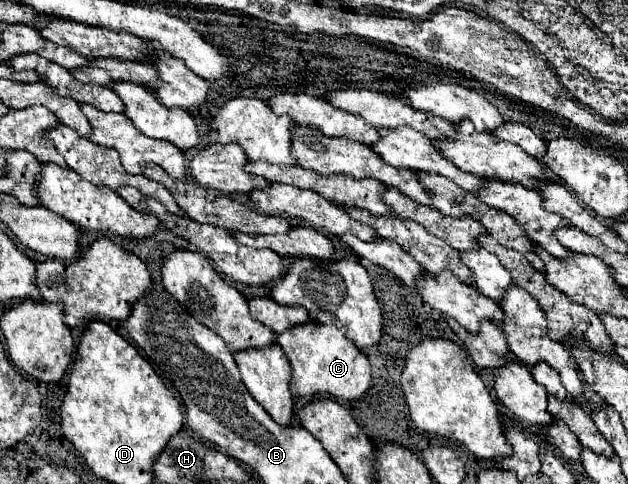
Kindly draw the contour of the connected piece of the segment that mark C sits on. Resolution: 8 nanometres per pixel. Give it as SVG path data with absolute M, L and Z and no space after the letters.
M315 320L291 326L277 334L277 344L283 348L291 364L289 390L295 396L331 394L341 400L357 400L371 386L371 366L367 356L345 338L345 332L333 324L319 324Z

